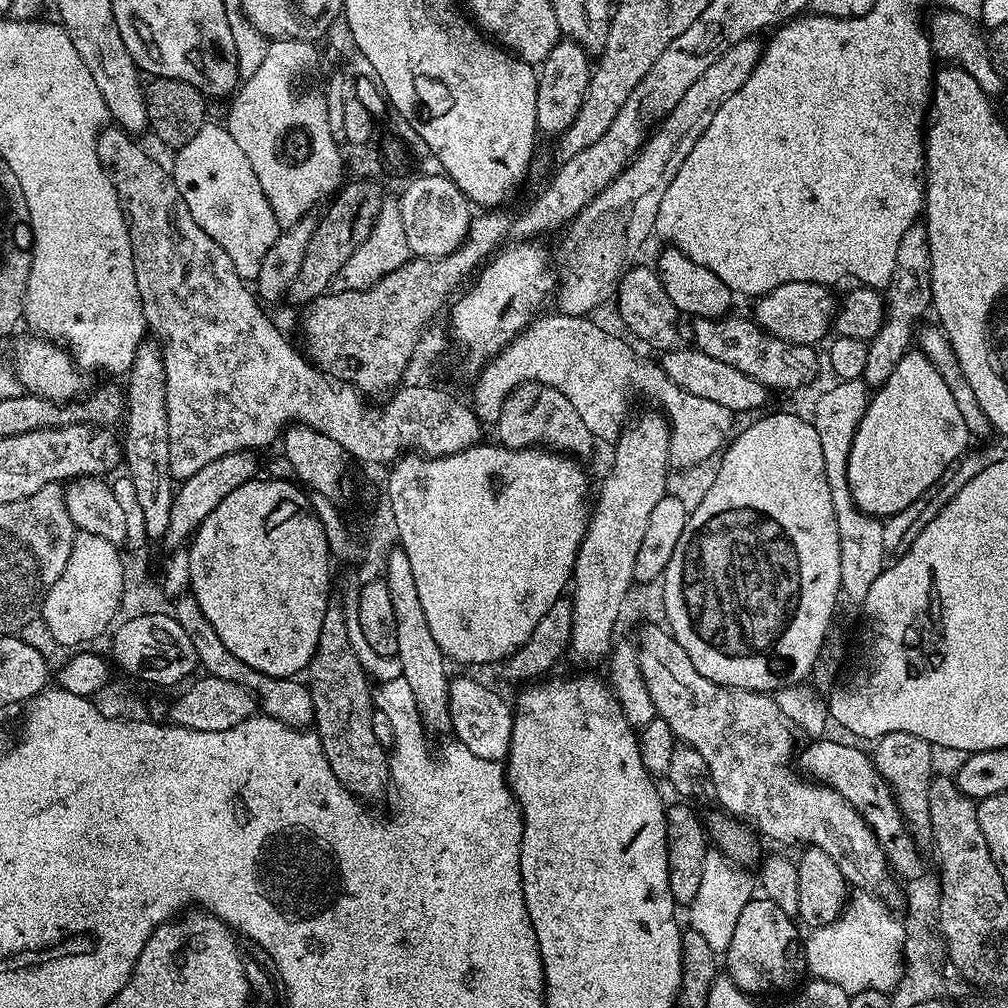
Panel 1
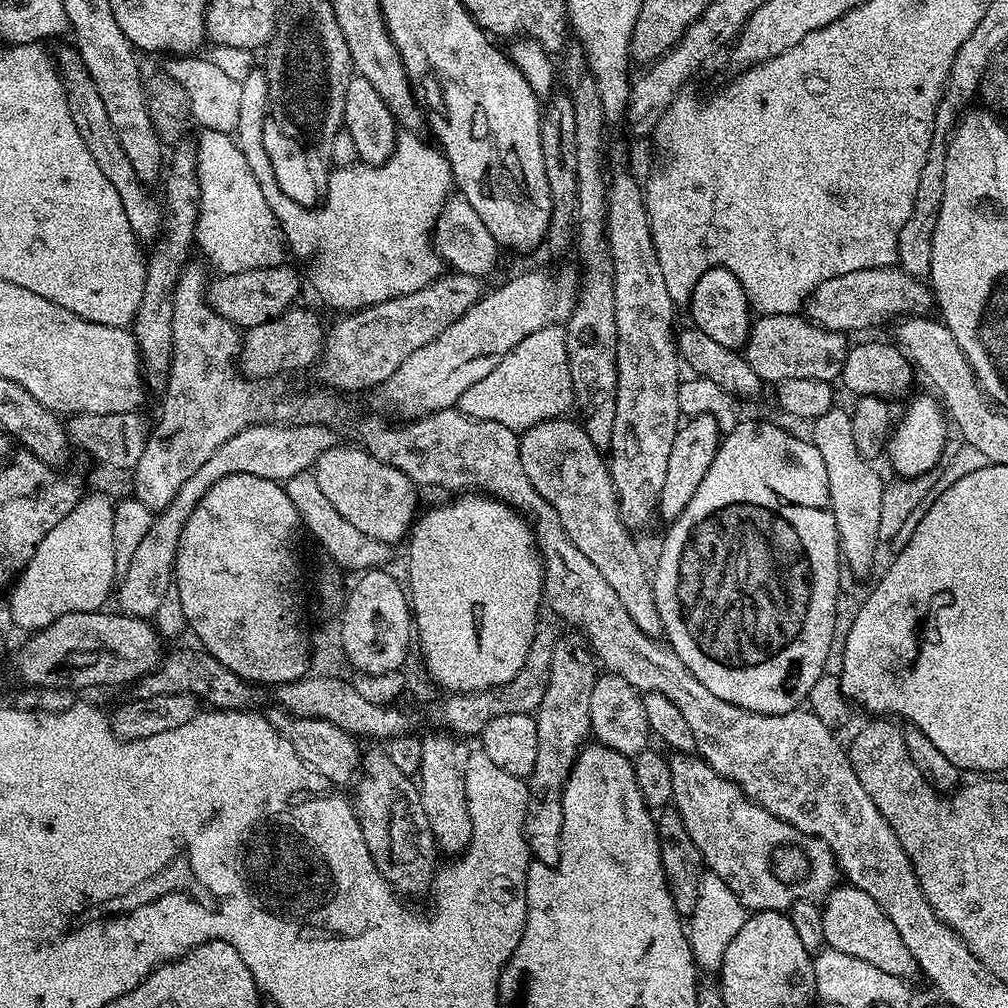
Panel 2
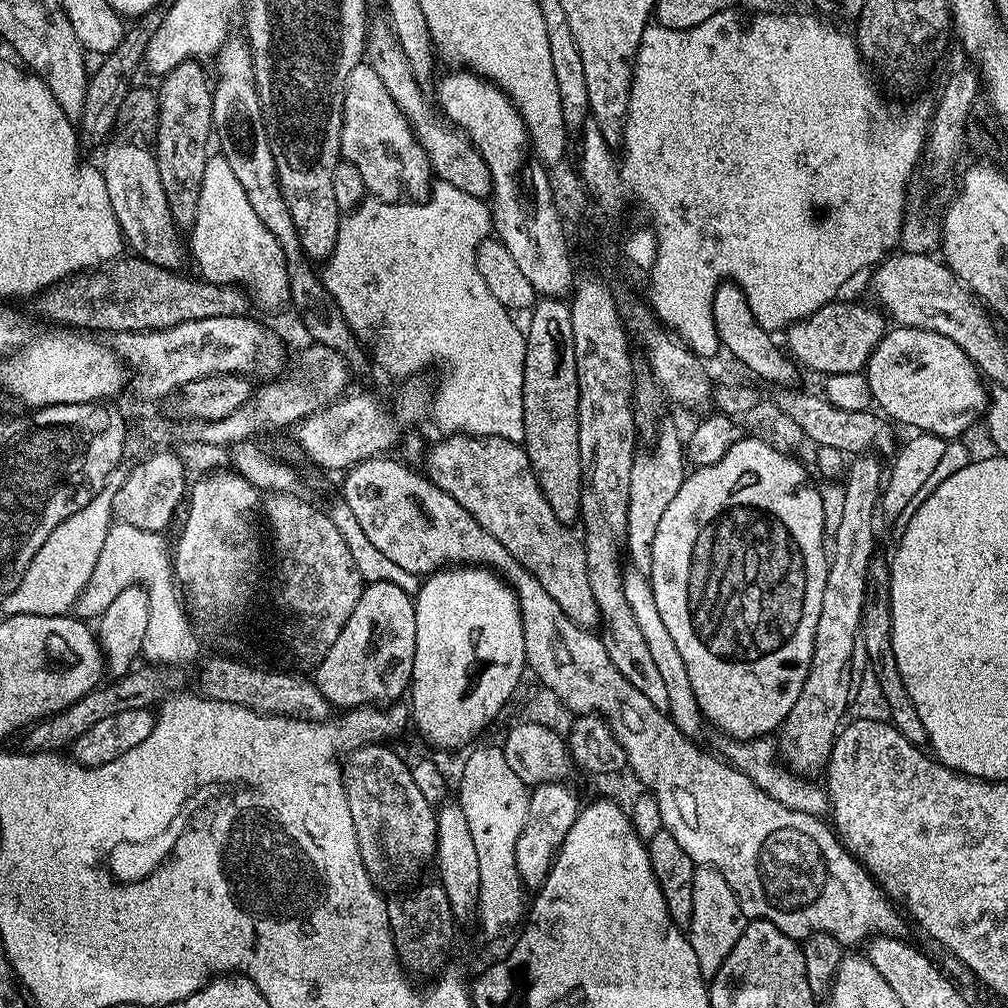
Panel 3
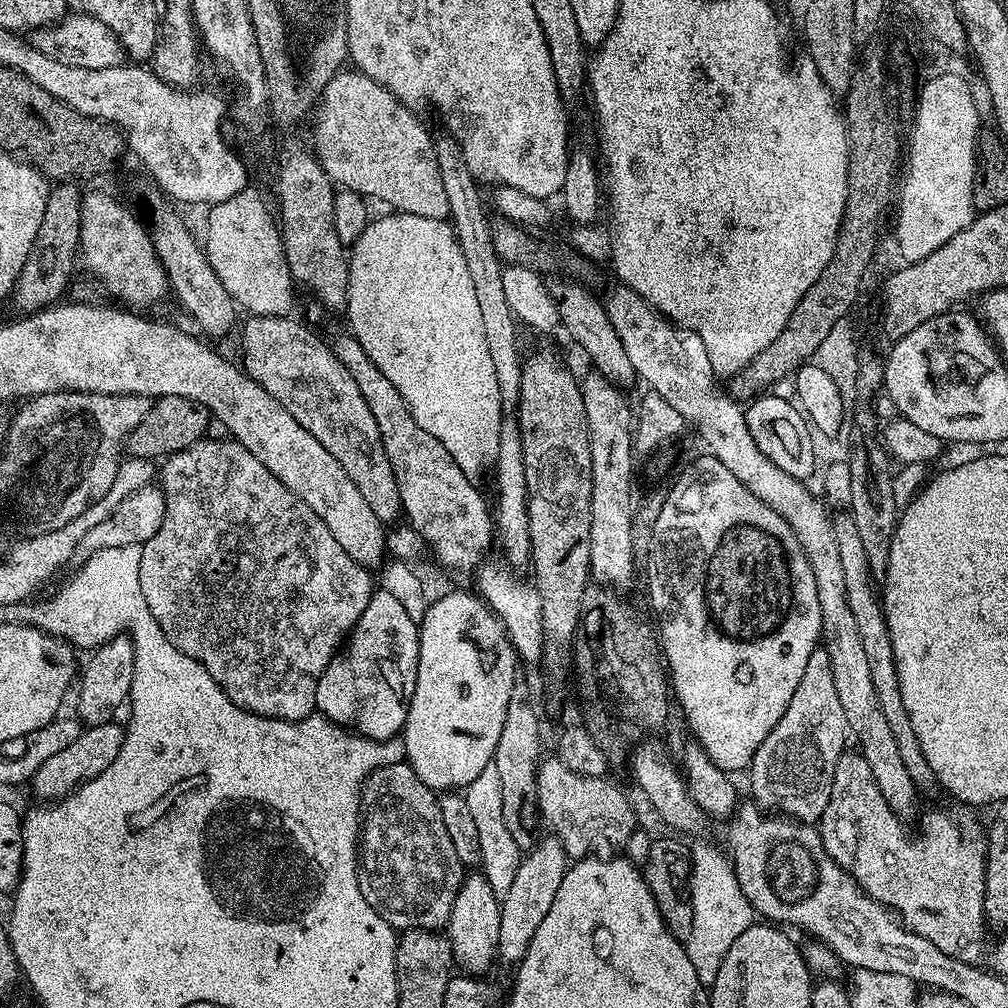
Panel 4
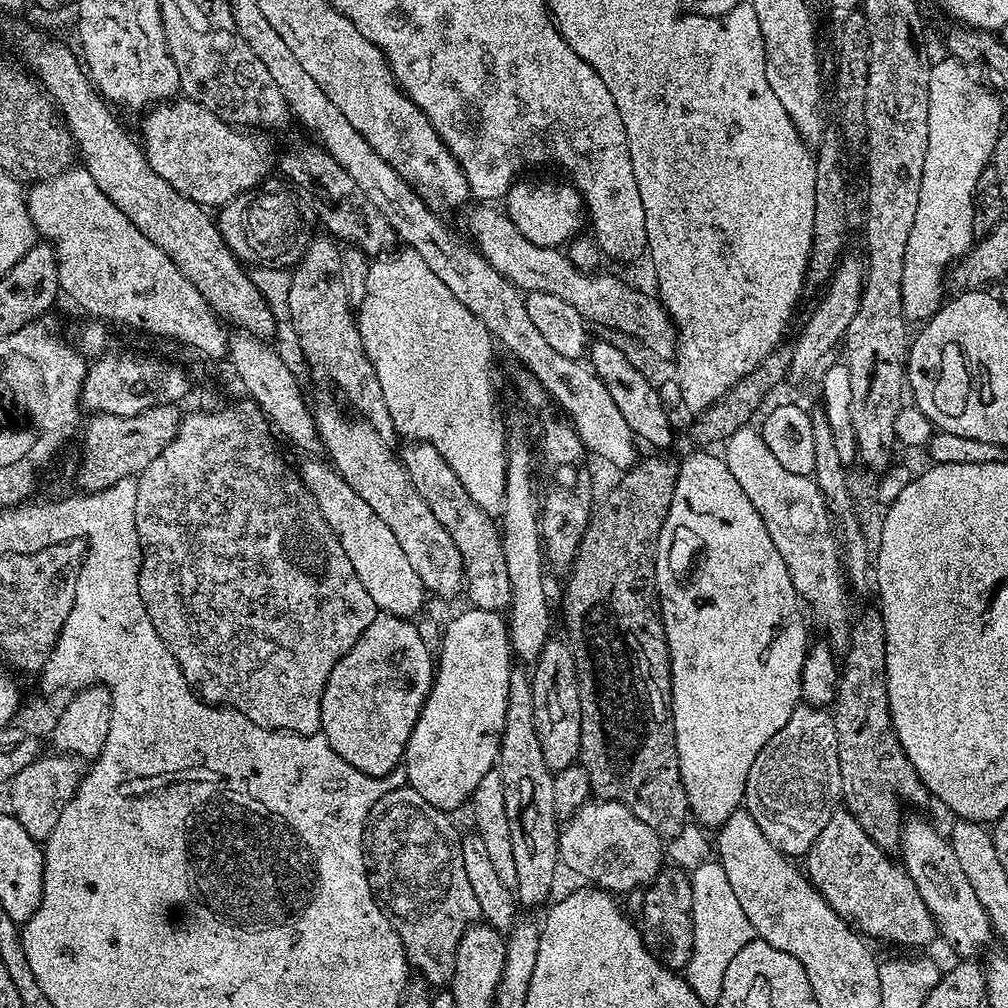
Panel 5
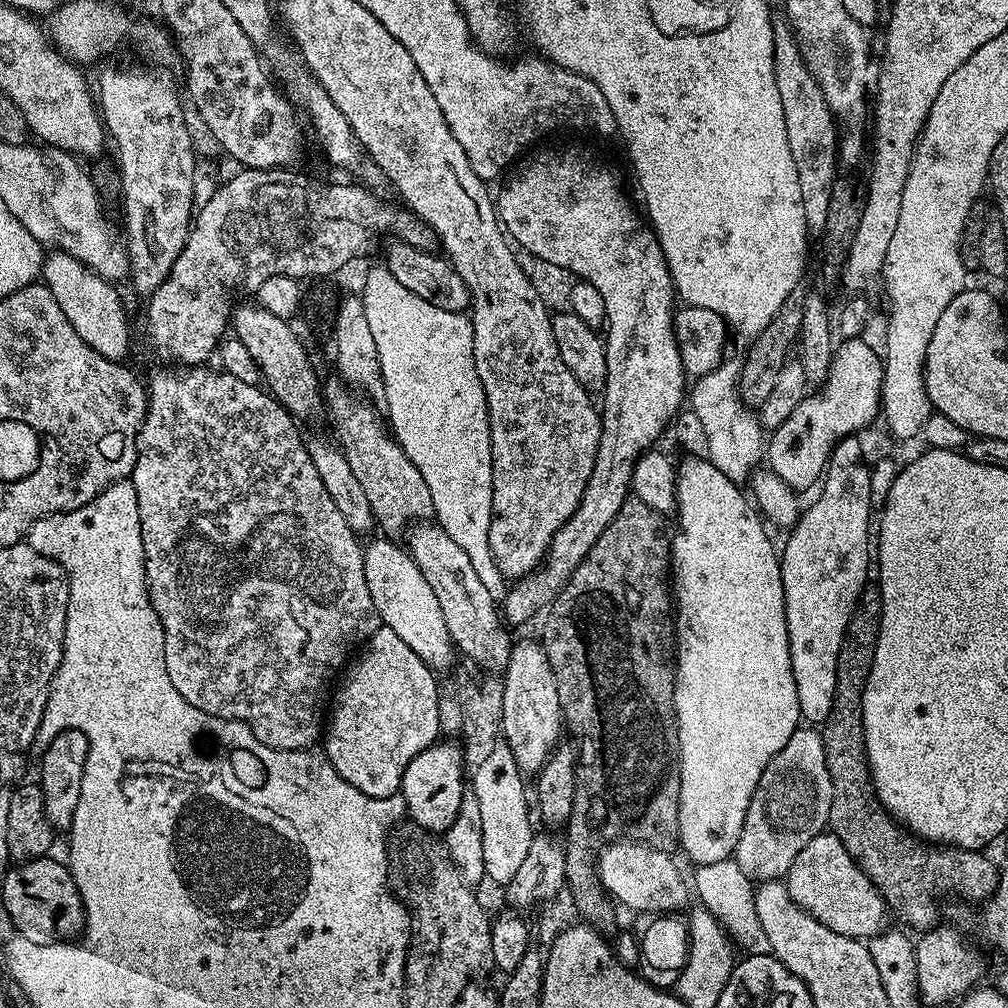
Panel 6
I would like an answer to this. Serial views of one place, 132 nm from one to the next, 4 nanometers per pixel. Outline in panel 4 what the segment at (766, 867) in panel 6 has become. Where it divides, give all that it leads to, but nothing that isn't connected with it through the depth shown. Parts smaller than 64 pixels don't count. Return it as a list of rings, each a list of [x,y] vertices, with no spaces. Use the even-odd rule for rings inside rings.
[[[817,646],[810,654],[810,662],[806,662],[806,670],[798,682],[798,690],[794,690],[794,698],[790,698],[790,706],[786,706],[786,714],[766,734],[766,742],[758,746],[750,765],[752,772],[752,796],[761,809],[772,814],[787,816],[801,822],[819,821],[826,810],[826,802],[830,802],[830,790],[834,786],[834,770],[838,766],[838,758],[846,751],[844,736],[848,732],[848,719],[842,714],[842,702],[838,702],[838,690],[834,688],[834,670],[830,664],[830,654],[823,646]]]

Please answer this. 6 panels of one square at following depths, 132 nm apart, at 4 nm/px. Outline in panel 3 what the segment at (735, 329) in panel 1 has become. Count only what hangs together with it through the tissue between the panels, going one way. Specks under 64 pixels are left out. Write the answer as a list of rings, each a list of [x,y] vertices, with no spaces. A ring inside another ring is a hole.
[[[825,302],[814,315],[807,320],[797,320],[795,324],[787,329],[788,344],[786,348],[789,353],[801,365],[813,368],[816,372],[824,372],[829,377],[836,376],[840,372],[859,372],[867,365],[872,356],[872,351],[878,346],[878,342],[884,337],[886,331],[886,316],[879,307],[867,308],[864,304],[836,304],[840,302]]]

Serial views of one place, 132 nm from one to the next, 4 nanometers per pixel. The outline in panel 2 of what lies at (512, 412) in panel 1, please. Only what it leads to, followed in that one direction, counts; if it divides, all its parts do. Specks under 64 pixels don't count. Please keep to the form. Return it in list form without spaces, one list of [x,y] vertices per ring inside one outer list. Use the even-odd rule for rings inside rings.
[[[551,418],[543,420],[521,433],[519,442],[519,458],[525,473],[538,494],[562,518],[562,526],[566,526],[566,534],[594,566],[598,566],[598,574],[610,582],[610,587],[614,589],[614,594],[622,598],[622,606],[626,606],[626,612],[630,618],[634,618],[634,624],[638,630],[642,630],[646,635],[653,638],[661,635],[660,615],[656,605],[656,595],[652,589],[653,577],[650,575],[650,568],[644,565],[644,556],[640,553],[638,545],[632,541],[633,533],[624,525],[620,517],[620,503],[616,500],[616,487],[612,485],[612,475],[608,469],[608,461],[605,453],[590,442],[586,434],[583,423],[569,418]]]

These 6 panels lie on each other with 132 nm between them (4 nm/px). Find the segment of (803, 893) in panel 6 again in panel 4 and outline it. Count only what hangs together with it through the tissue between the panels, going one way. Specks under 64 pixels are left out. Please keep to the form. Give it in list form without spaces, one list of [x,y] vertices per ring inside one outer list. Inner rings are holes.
[[[846,750],[838,758],[838,766],[834,770],[834,786],[830,790],[830,802],[826,802],[826,810],[820,815],[818,831],[826,846],[826,854],[830,854],[830,858],[834,858],[834,862],[838,862],[842,870],[851,874],[853,882],[865,894],[878,901],[883,908],[891,908],[897,913],[904,927],[909,928],[914,934],[922,934],[926,942],[934,942],[934,946],[938,946],[938,950],[944,951],[945,954],[950,954],[950,958],[958,958],[967,964],[983,965],[984,955],[988,952],[988,935],[990,935],[984,918],[984,871],[988,861],[988,837],[985,825],[980,825],[972,816],[960,816],[955,820],[948,812],[928,812],[924,817],[922,816],[919,817],[919,820],[921,819],[920,836],[908,837],[908,832],[904,829],[905,821],[896,815],[896,812],[886,802],[886,798],[882,796],[882,790],[874,782],[874,774],[866,758],[859,751]]]

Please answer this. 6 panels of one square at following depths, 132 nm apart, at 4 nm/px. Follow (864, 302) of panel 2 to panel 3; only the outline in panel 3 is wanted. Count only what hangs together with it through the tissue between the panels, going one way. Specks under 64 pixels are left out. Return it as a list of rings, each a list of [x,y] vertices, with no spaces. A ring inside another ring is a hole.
[[[923,252],[899,255],[889,255],[873,271],[877,272],[872,276],[872,284],[883,311],[891,319],[893,316],[899,327],[921,328],[950,338],[963,352],[970,353],[976,367],[985,373],[1002,371],[1004,352],[1000,349],[1000,336],[992,325],[989,309],[949,270],[947,264],[937,257],[936,261],[935,255]]]

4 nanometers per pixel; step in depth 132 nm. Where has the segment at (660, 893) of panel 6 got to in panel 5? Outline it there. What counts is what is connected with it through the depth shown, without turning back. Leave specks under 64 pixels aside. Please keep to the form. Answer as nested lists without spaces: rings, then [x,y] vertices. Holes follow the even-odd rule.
[[[593,799],[582,805],[560,828],[559,863],[581,876],[581,881],[607,890],[612,894],[625,894],[635,888],[644,888],[660,873],[666,860],[662,838],[638,822],[625,804],[618,800]]]

